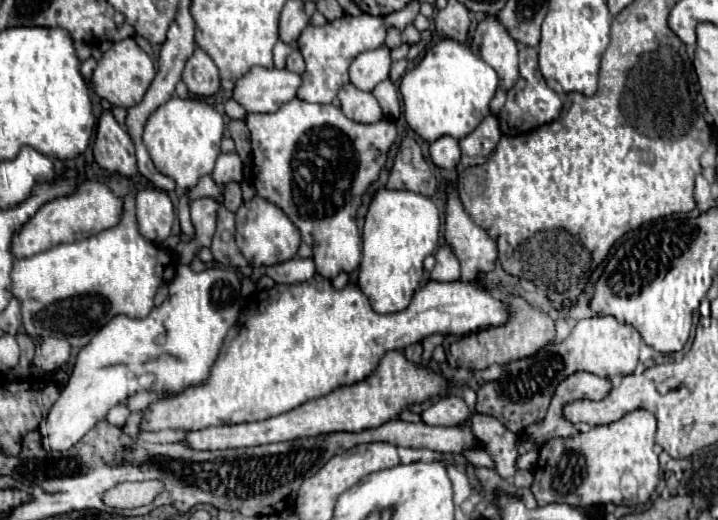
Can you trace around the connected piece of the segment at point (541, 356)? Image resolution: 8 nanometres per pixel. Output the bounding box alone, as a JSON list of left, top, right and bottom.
[476,257,642,436]

